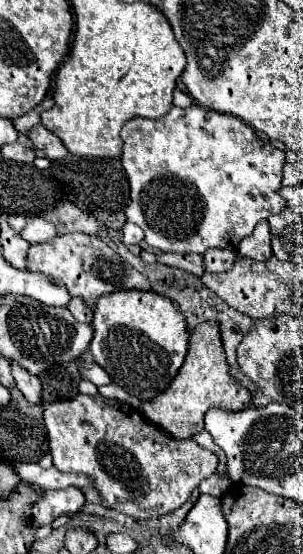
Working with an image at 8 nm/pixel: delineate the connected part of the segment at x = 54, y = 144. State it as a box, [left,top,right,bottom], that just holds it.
[27,124,69,160]

